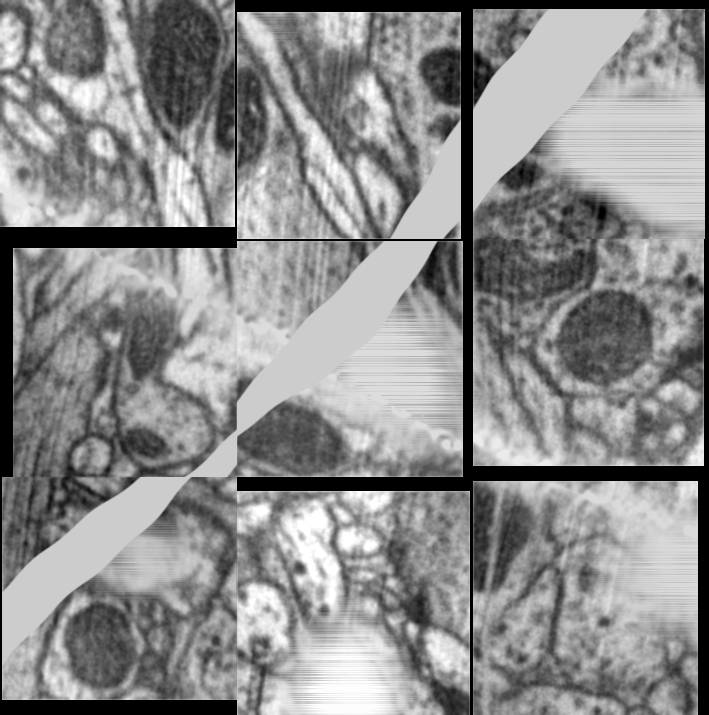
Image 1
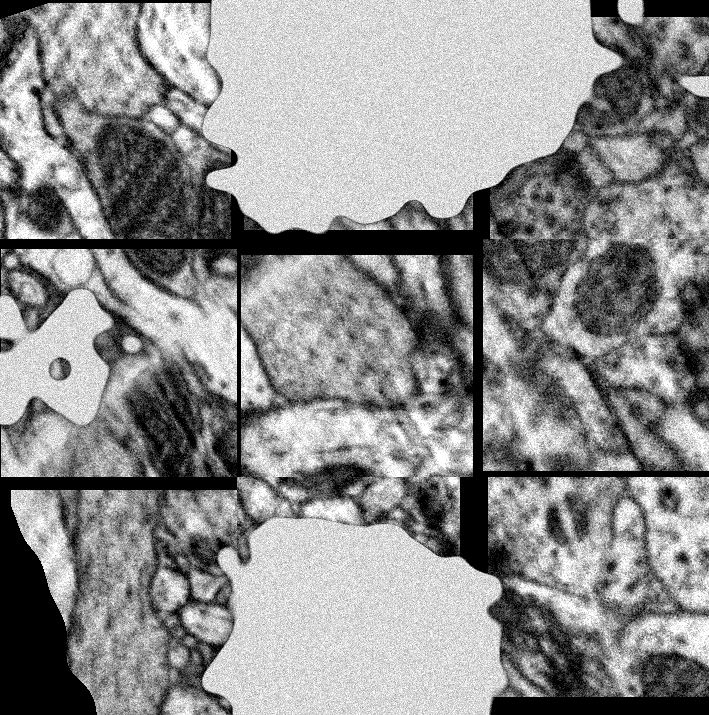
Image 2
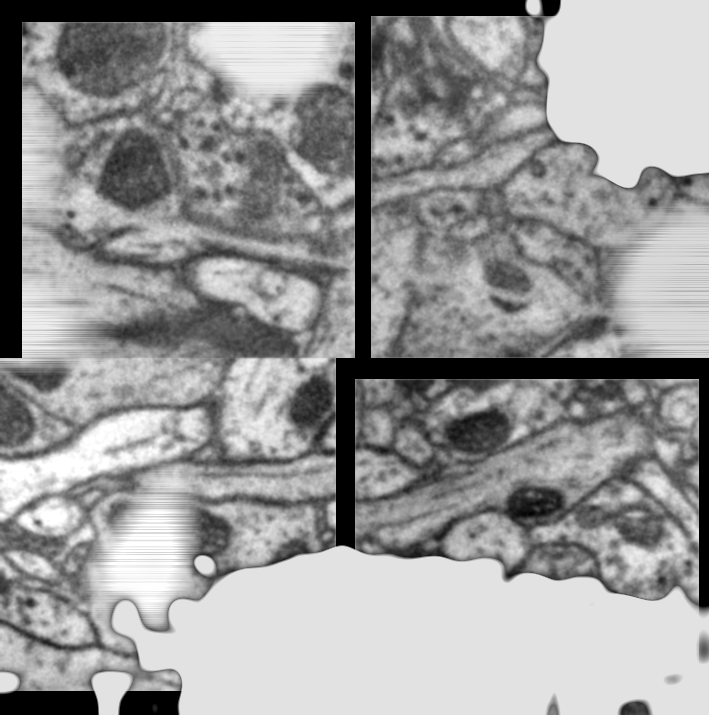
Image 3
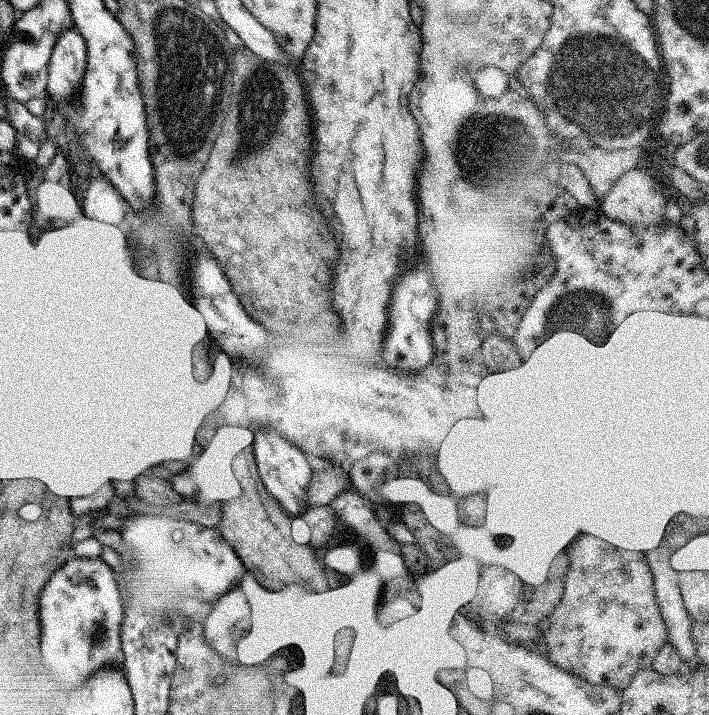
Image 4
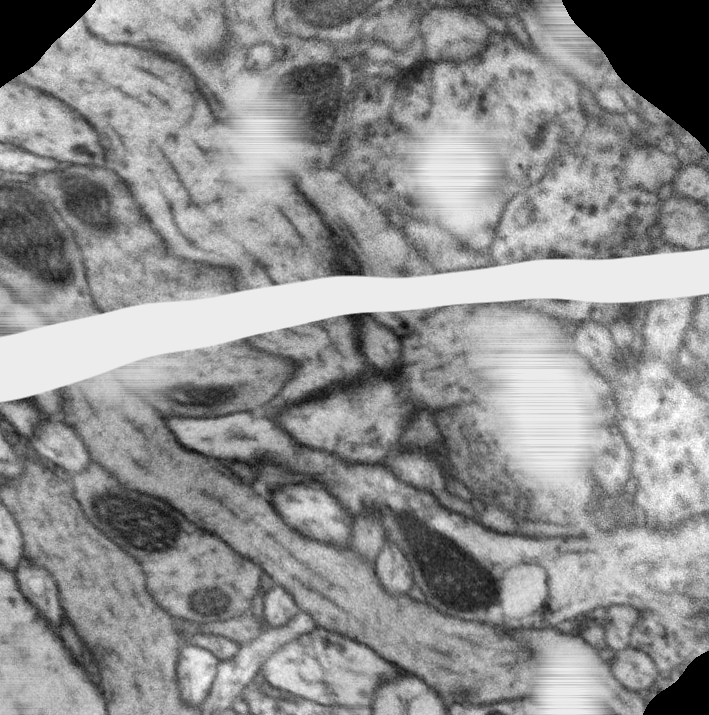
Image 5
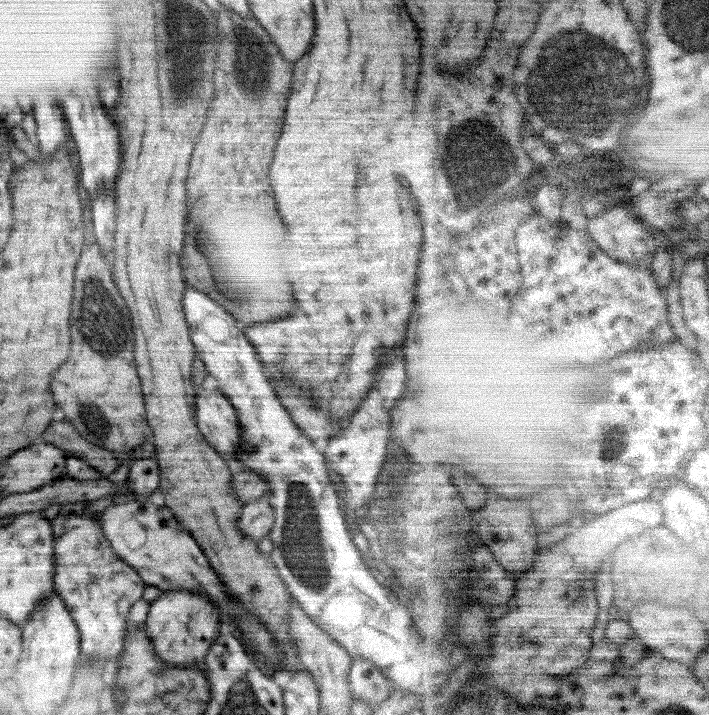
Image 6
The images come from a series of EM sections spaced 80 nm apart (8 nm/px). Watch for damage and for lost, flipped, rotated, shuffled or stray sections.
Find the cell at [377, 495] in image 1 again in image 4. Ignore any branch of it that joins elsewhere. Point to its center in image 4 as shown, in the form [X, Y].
[325, 485]

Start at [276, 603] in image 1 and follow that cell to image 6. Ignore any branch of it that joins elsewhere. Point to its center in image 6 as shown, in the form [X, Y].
[182, 628]

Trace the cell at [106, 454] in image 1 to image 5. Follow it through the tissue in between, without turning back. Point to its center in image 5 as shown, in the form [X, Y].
[198, 666]

